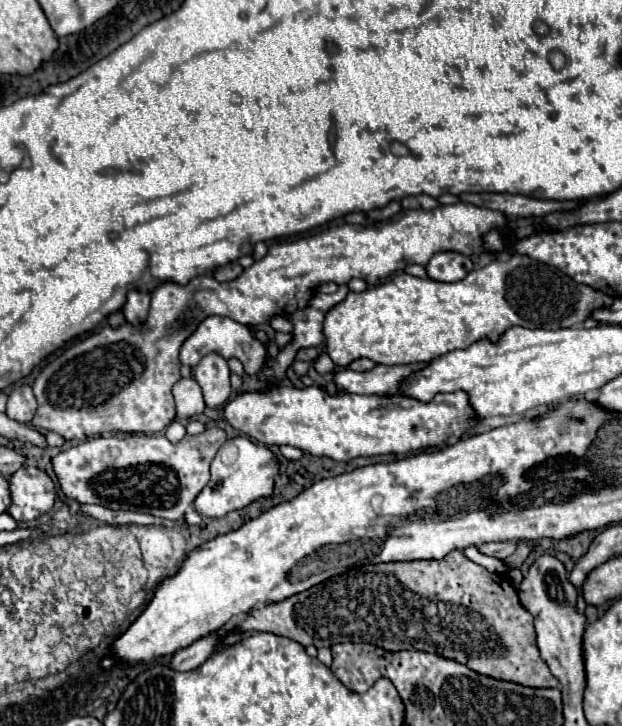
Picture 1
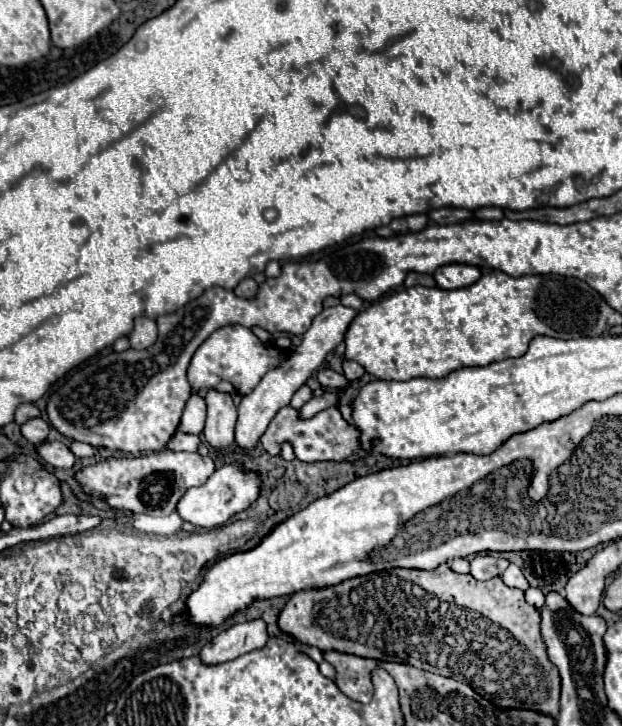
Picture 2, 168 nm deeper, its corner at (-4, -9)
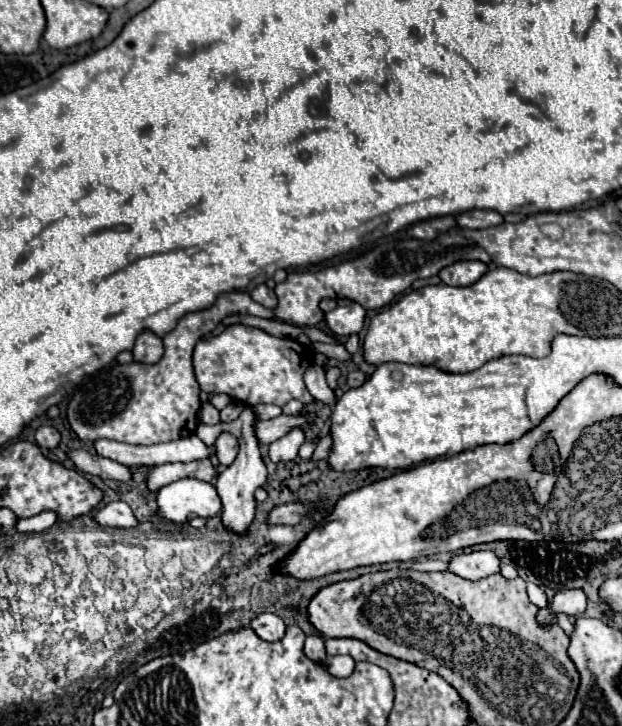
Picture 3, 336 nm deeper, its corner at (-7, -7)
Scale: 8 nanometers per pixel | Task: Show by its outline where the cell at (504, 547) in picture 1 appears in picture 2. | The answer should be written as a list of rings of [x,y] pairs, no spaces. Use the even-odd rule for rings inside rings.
[[[475,555],[469,565],[471,565],[469,573],[477,581],[485,581],[485,579],[501,575],[509,567],[509,561],[507,559],[499,559],[499,557],[491,557],[491,555]]]

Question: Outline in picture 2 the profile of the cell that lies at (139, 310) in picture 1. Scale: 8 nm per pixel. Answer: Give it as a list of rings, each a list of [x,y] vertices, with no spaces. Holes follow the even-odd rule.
[[[137,317],[135,329],[129,335],[133,349],[149,349],[157,341],[157,325],[149,317]]]

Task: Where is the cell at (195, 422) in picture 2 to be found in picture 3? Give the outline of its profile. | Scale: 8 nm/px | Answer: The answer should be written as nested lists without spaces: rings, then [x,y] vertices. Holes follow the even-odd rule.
[[[204,401],[202,403],[202,407],[198,409],[198,425],[216,425],[216,423],[220,423],[220,415],[218,415],[218,409],[212,405],[212,403],[208,403],[208,401]]]

